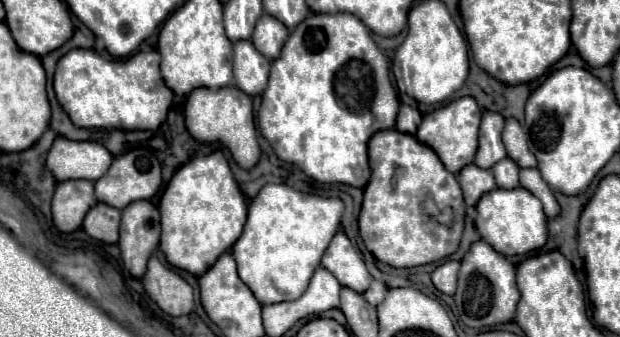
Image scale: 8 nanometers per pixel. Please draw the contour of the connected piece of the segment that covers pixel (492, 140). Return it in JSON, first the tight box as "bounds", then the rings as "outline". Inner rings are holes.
{"bounds":[475,112,505,168],"outline":[[[485,112],[481,120],[481,130],[479,130],[479,150],[475,154],[475,164],[479,168],[491,168],[499,160],[503,160],[505,146],[501,142],[501,132],[505,126],[505,118],[497,112]]]}

